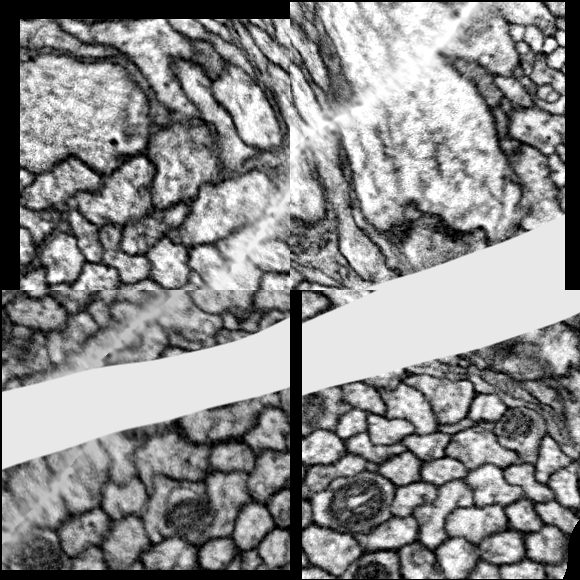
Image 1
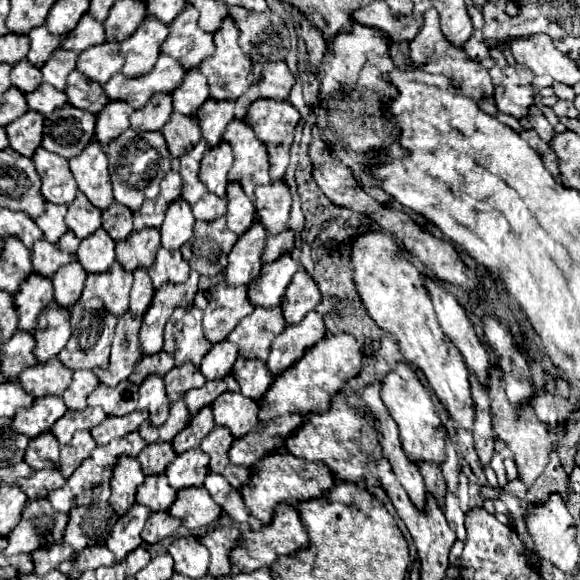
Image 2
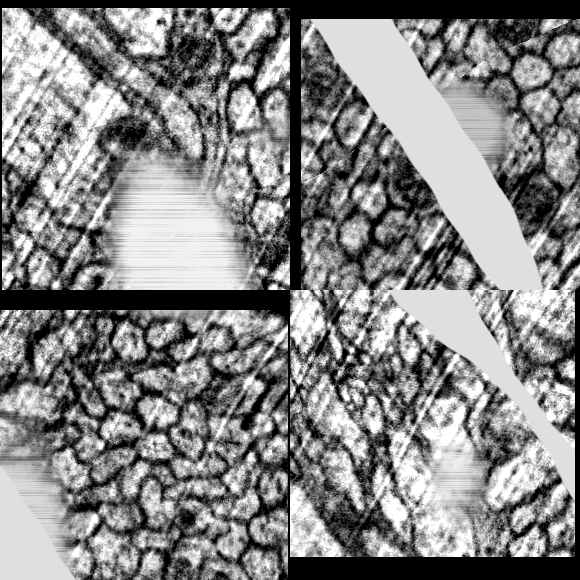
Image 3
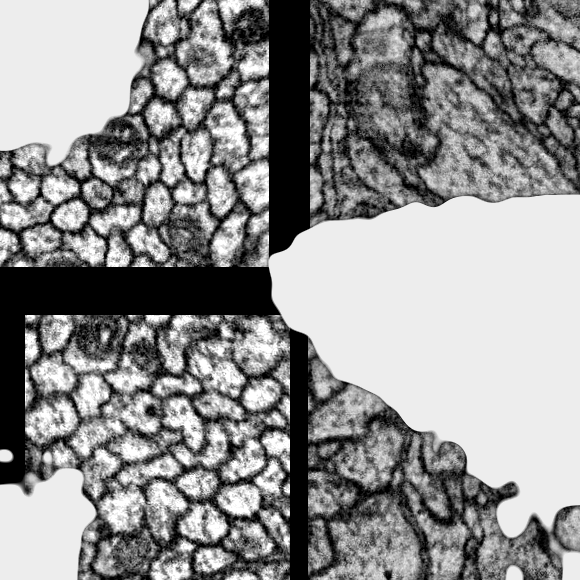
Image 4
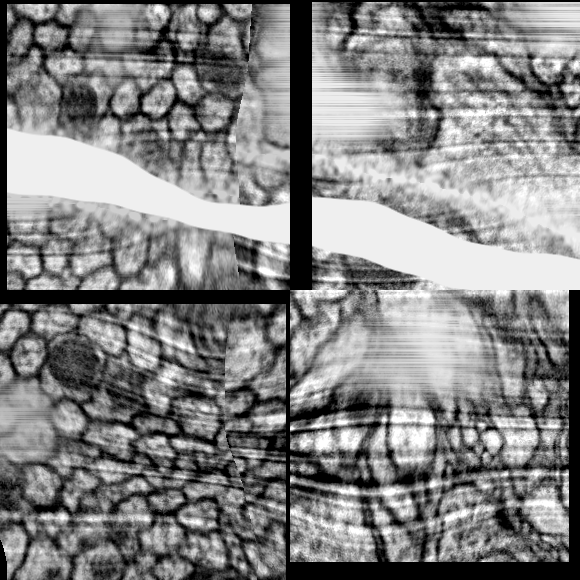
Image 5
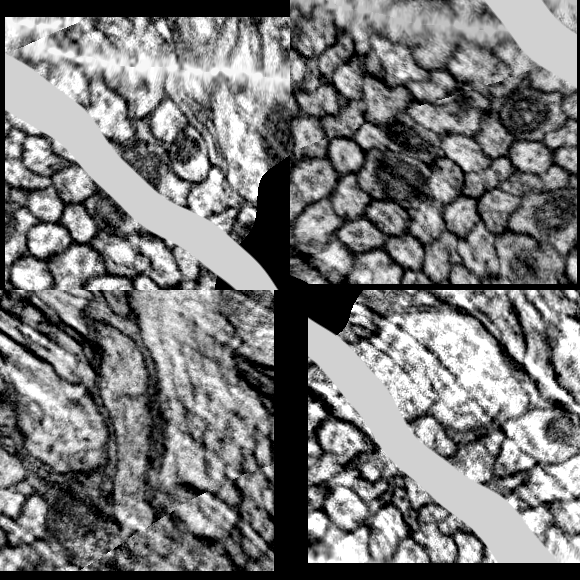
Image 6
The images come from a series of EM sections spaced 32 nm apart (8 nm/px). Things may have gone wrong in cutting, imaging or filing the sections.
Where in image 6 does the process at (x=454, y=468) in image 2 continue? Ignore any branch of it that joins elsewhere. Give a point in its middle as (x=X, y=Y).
(x=558, y=300)

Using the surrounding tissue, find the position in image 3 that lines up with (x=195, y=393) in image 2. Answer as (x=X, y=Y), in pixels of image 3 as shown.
(x=109, y=497)

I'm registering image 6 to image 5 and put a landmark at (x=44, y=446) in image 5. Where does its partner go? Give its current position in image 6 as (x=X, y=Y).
(x=308, y=166)

